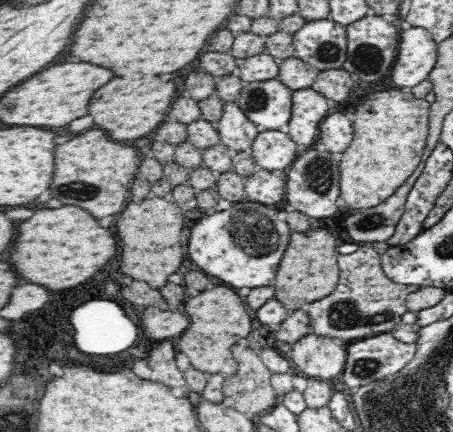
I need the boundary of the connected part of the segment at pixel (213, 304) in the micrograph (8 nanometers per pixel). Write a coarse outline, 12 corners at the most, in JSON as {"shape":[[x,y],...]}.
{"shape":[[218,285],[184,305],[176,351],[208,374],[230,376],[231,349],[250,333],[242,299]]}

